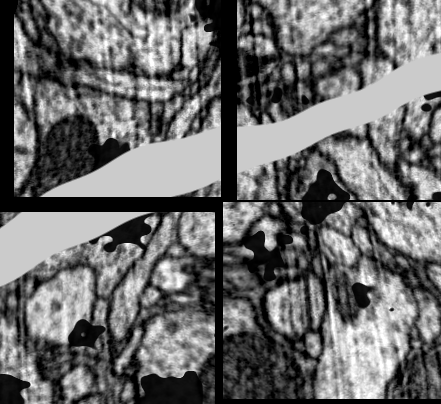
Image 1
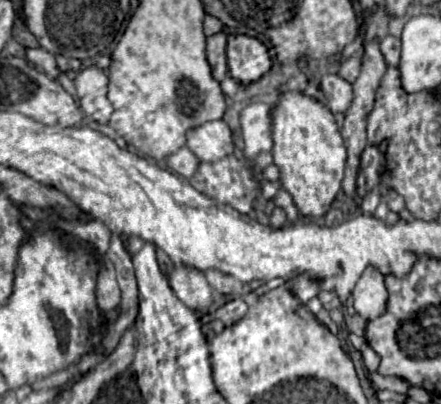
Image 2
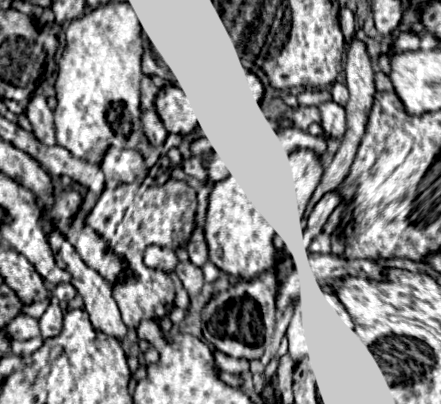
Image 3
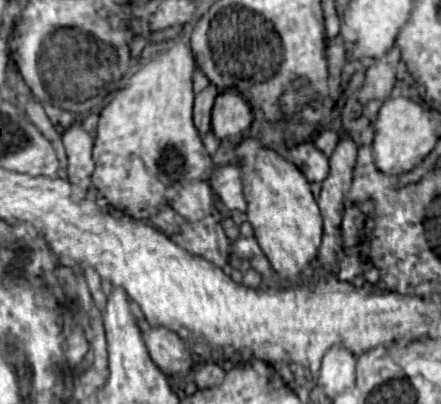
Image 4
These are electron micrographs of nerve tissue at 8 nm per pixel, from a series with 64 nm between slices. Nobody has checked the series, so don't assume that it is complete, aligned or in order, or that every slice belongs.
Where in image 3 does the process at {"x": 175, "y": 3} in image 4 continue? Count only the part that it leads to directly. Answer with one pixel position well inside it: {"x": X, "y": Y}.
{"x": 69, "y": 4}

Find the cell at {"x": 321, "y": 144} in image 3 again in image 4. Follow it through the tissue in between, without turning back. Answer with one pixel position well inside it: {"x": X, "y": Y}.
{"x": 226, "y": 181}

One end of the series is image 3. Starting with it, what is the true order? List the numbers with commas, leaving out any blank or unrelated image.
3, 1, 2, 4

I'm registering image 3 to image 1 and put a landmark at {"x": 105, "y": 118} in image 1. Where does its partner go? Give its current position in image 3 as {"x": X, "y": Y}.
{"x": 388, "y": 235}

